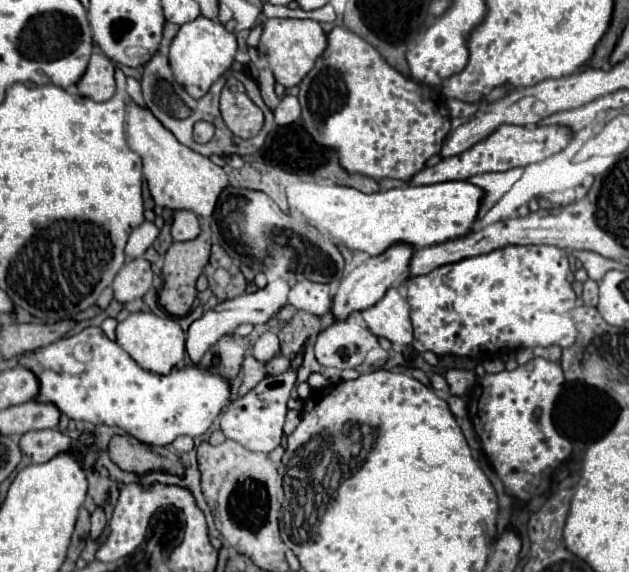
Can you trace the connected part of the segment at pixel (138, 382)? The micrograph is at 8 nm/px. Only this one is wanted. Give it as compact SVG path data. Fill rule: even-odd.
M87 327L73 337L59 339L29 355L23 355L19 363L29 367L39 377L41 393L37 399L55 403L69 419L89 421L93 425L117 425L143 443L169 445L179 435L203 435L211 427L219 411L229 403L231 385L219 375L205 371L212 367L214 355L218 355L221 365L221 355L212 348L203 356L199 367L175 367L169 375L155 375L151 371L141 369L117 343L109 341L99 327Z

